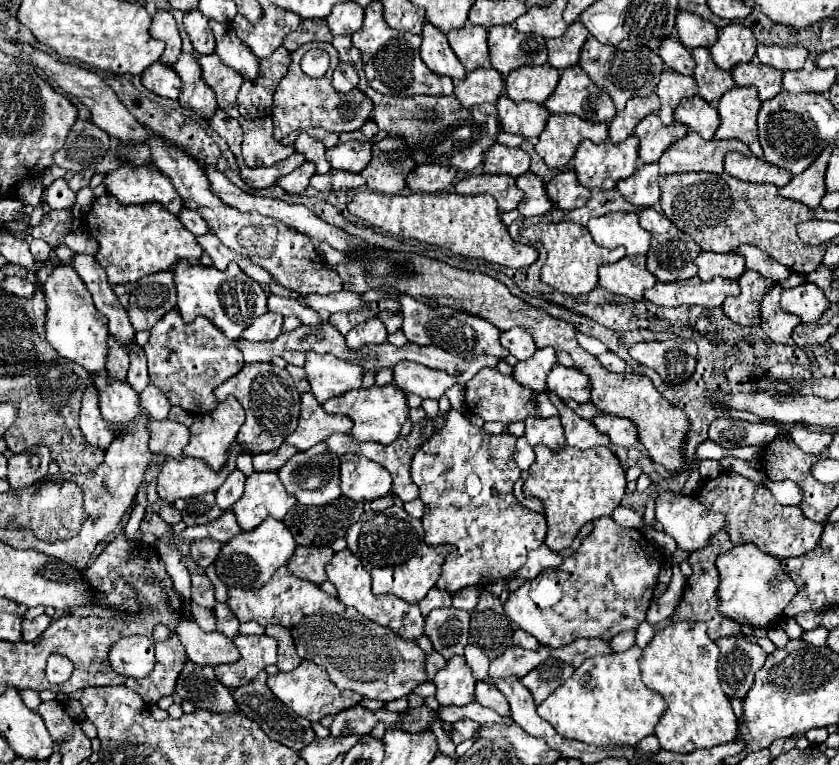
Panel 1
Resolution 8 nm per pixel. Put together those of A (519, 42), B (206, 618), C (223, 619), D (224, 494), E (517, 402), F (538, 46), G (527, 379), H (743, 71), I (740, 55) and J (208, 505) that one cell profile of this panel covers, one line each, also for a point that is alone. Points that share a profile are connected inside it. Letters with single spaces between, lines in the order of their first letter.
A F
B
C
D
E
G
H
I
J

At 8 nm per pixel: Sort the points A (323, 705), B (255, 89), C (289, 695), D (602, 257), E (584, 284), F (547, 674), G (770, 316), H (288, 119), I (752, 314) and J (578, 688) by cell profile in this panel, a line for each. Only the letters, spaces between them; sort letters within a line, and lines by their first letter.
A C
B
D E
F
G
H
I
J

